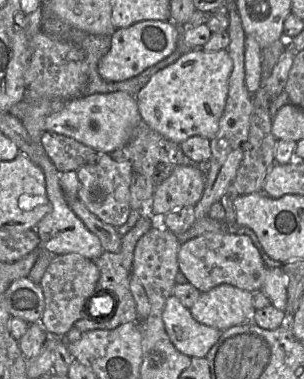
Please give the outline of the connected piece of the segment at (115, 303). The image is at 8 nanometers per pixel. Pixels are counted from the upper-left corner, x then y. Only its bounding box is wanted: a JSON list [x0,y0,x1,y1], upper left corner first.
[74,216,152,332]

